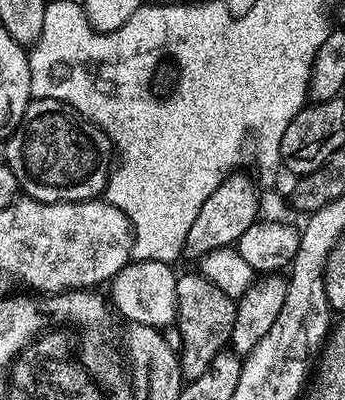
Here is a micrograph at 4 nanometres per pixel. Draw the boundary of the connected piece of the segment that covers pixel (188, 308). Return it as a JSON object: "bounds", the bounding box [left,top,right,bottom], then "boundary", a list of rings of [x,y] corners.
{"bounds":[175,272,237,382],"boundary":[[[200,272],[181,273],[175,287],[177,296],[177,319],[175,330],[181,336],[179,344],[179,360],[181,376],[186,382],[199,379],[203,371],[215,359],[215,355],[222,352],[229,345],[229,336],[235,327],[237,302],[219,291],[215,283],[209,282]]]}

